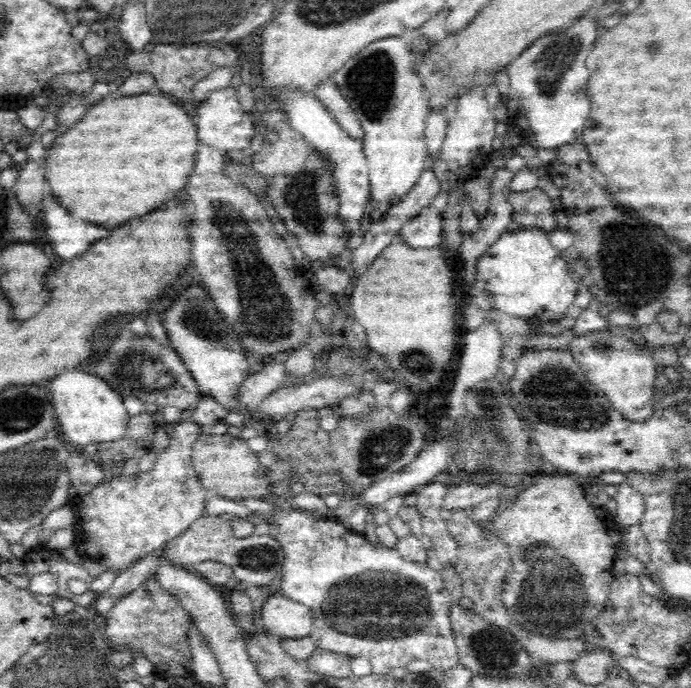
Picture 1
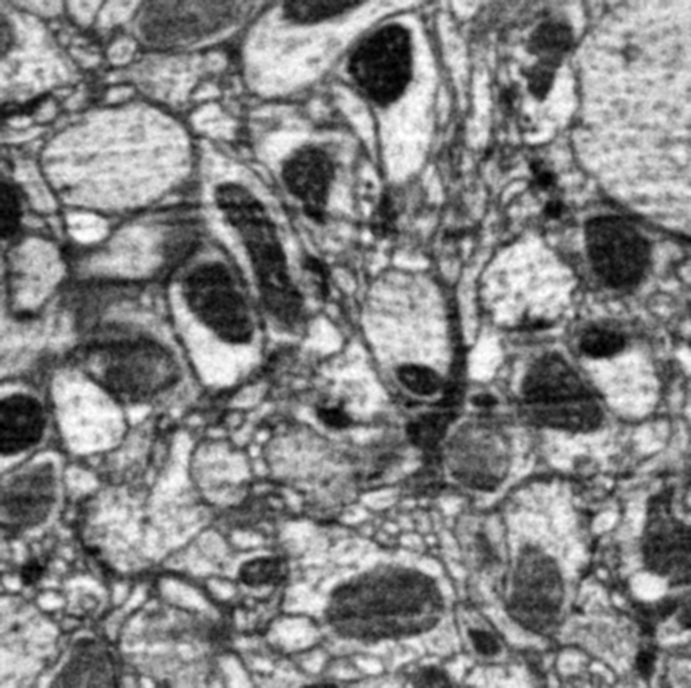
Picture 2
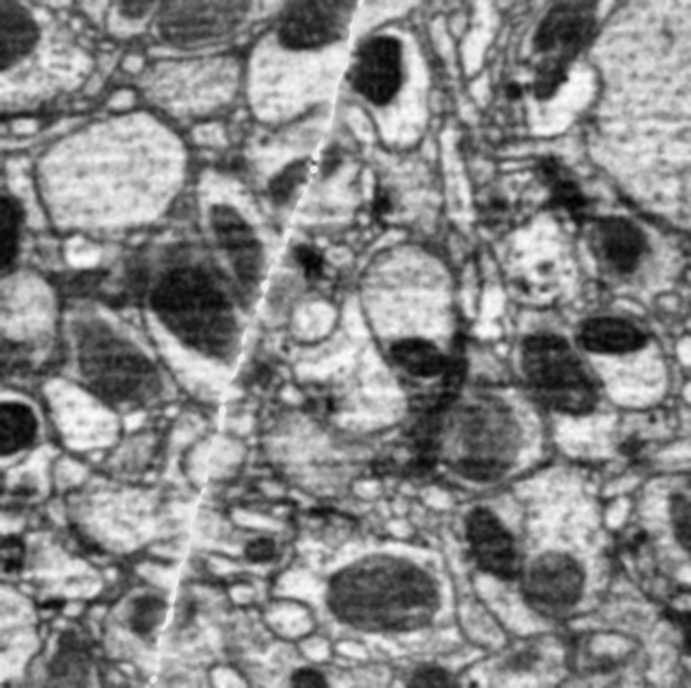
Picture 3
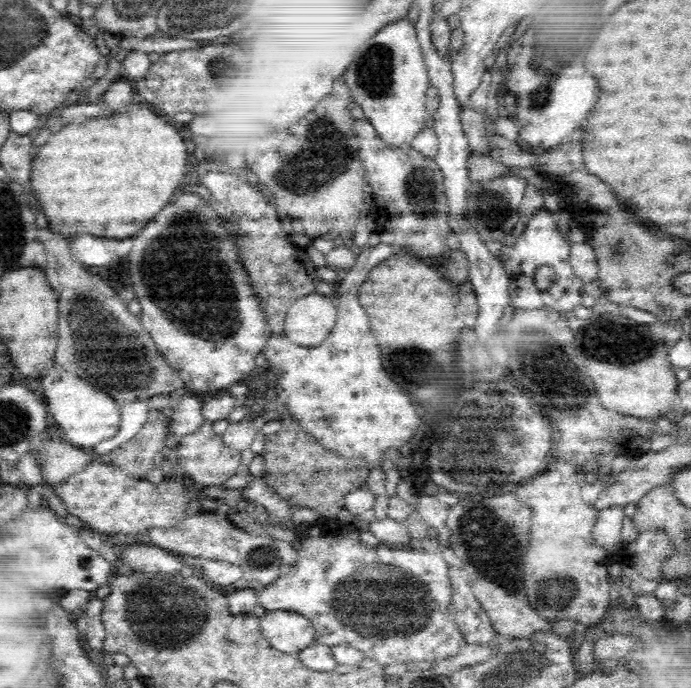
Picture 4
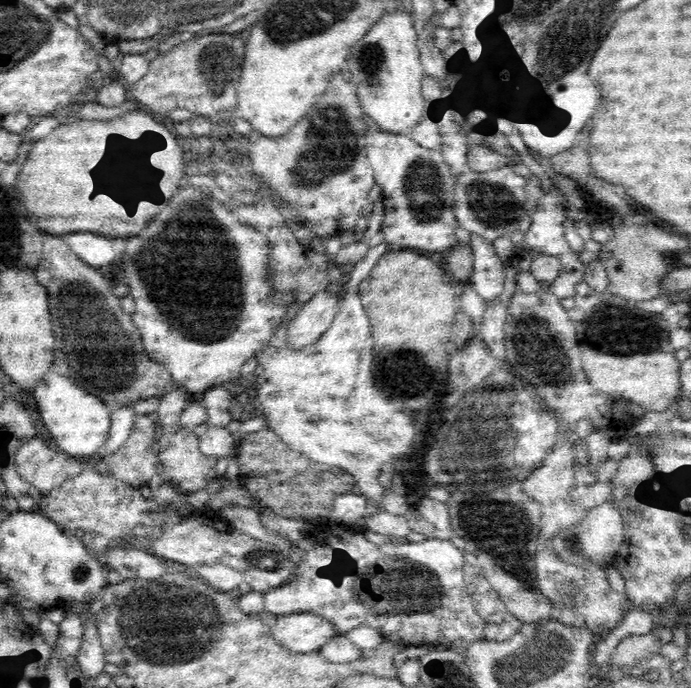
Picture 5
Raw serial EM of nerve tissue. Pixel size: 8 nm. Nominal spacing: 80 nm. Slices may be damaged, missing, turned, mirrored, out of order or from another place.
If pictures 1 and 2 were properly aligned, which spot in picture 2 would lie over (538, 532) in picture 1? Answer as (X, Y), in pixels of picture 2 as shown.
(529, 534)

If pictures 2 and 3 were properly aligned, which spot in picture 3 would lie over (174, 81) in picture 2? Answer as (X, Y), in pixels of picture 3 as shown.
(184, 86)

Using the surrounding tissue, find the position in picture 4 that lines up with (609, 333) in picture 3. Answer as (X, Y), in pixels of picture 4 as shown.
(607, 341)

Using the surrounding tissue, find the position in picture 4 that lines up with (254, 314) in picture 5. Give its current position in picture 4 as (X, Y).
(253, 305)

